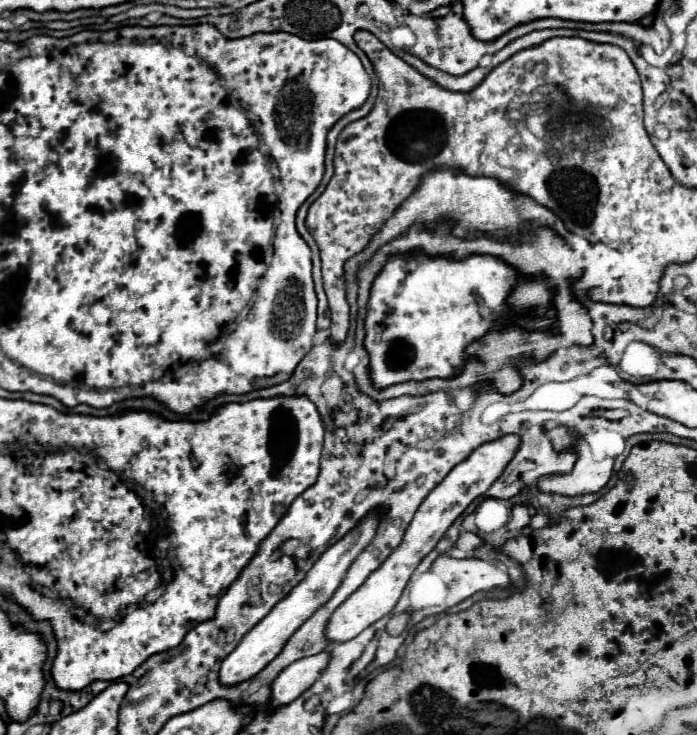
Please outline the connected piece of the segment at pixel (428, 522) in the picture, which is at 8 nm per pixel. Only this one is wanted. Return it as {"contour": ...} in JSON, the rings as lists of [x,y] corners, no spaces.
{"contour":[[[505,435],[495,441],[483,443],[477,447],[463,463],[459,463],[421,503],[417,509],[413,521],[409,523],[405,537],[401,545],[385,559],[385,563],[369,575],[369,579],[343,603],[337,607],[337,611],[331,615],[331,621],[327,623],[327,637],[331,641],[349,641],[355,635],[359,635],[363,629],[373,625],[377,619],[387,615],[399,601],[407,581],[411,579],[413,571],[421,563],[421,559],[435,549],[439,539],[445,535],[449,525],[467,509],[467,505],[479,497],[485,495],[485,491],[497,481],[497,477],[503,473],[503,469],[509,465],[509,461],[515,457],[515,453],[521,447],[519,435]]]}

